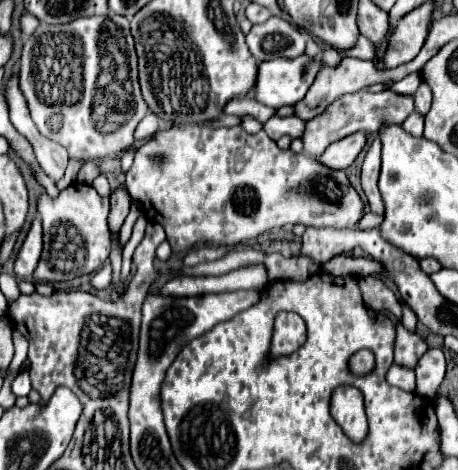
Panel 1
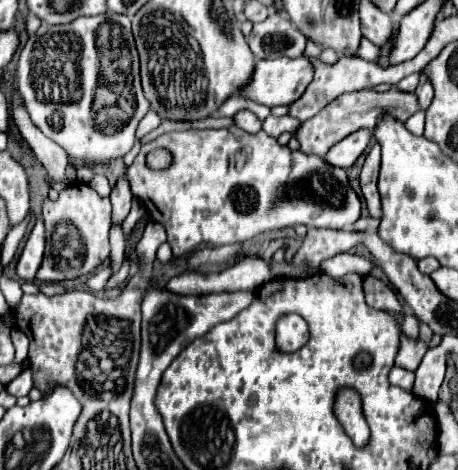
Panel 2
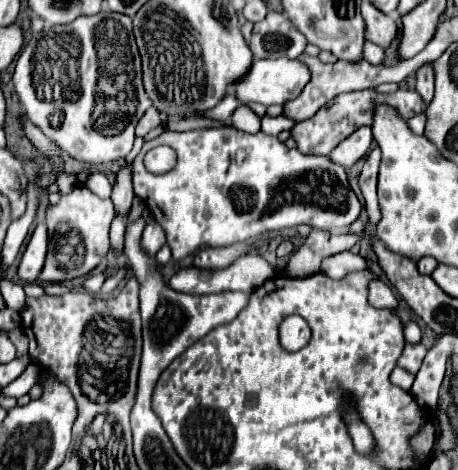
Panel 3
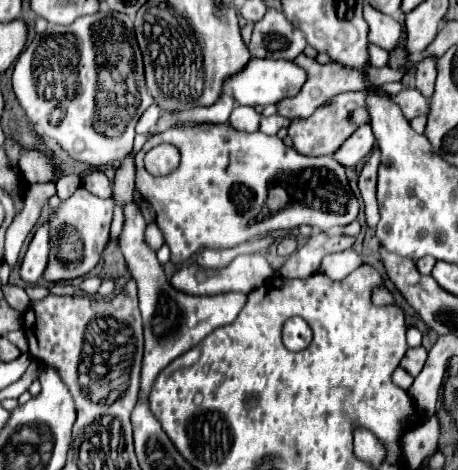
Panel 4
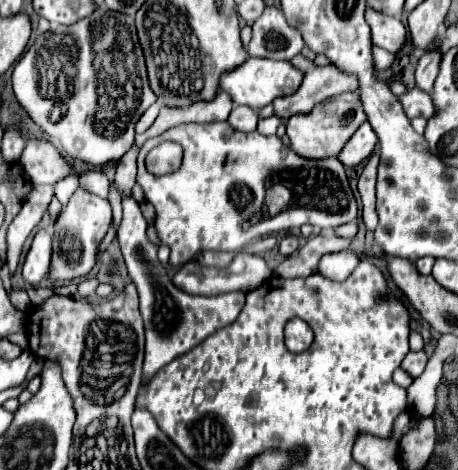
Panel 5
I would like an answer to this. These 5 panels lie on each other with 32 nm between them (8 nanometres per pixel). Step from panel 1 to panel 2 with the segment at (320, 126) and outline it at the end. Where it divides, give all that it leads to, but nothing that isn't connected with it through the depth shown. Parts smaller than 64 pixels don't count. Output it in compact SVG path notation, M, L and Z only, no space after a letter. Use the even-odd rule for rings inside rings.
M358 90L358 92L350 92L350 94L342 94L338 96L332 104L328 104L322 112L318 112L314 118L302 122L300 130L296 132L296 138L302 146L304 154L314 154L314 156L324 156L328 152L330 146L334 146L336 142L340 142L342 138L350 136L352 132L366 128L366 130L374 130L380 116L388 114L394 120L402 120L406 122L414 112L418 112L418 104L416 104L416 94L408 94L408 92L398 92L398 90L388 90L388 92L374 92L374 90Z

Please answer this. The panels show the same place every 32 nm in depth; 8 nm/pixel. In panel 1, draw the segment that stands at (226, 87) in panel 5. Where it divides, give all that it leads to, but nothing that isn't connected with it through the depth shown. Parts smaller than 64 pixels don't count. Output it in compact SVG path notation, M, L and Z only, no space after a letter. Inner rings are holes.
M306 54L289 59L280 56L260 64L254 98L266 106L294 106L300 102L312 80L316 80L320 68L324 66L322 58L310 58Z

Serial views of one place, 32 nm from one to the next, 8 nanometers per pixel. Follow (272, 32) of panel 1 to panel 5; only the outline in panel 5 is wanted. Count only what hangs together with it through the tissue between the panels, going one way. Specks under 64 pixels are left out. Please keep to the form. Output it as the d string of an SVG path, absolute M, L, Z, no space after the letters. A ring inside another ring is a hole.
M268 6L252 26L252 40L248 44L250 56L292 60L302 48L304 40L300 32L296 32L296 28L292 28L284 14L274 6Z

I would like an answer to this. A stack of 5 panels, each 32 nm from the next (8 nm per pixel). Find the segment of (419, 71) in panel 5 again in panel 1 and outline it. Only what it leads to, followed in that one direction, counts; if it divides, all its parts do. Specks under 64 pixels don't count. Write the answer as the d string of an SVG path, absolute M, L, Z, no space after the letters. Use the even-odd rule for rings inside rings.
M422 82L422 84L420 84L420 88L418 88L418 90L416 90L416 94L414 94L416 112L418 112L420 116L426 116L426 114L428 114L428 108L430 108L430 102L432 102L432 92L430 92L428 84L426 84L426 82Z

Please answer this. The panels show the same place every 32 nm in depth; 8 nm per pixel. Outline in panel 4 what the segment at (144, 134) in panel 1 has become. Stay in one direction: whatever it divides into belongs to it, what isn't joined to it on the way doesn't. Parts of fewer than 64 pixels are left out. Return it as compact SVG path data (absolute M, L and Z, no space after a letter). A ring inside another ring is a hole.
M152 104L152 106L142 114L142 118L138 120L138 124L136 124L136 134L146 134L146 132L150 132L150 130L156 126L158 116L160 116L160 108L158 108L156 104Z

